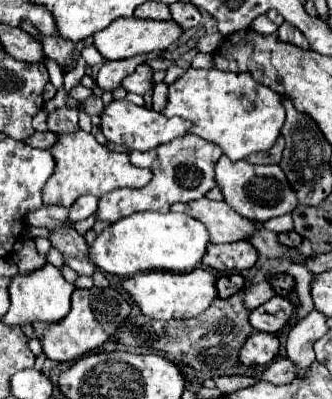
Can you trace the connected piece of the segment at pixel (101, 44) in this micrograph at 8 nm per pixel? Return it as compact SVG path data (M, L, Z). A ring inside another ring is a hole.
M117 18L105 30L101 30L93 36L93 44L103 54L103 58L121 60L121 58L131 58L131 56L137 56L137 54L163 52L173 42L177 42L183 32L185 30L173 20L163 22L163 20L141 20L141 18Z

